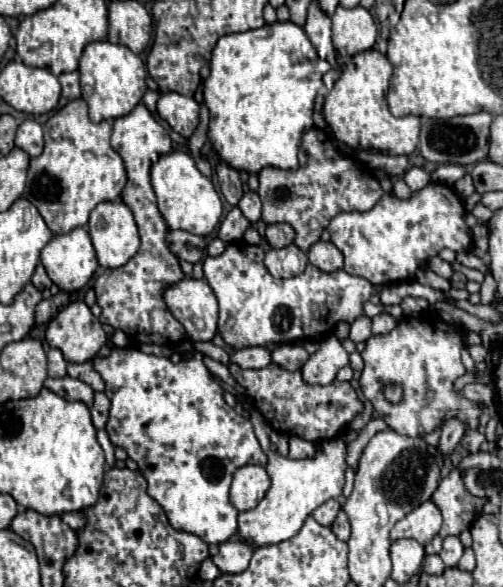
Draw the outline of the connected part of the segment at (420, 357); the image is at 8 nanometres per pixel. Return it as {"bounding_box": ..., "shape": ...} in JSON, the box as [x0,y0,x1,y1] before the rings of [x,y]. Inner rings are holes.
{"bounding_box":[361,313,483,437],"shape":[[[425,313],[421,317],[403,317],[397,327],[389,335],[373,335],[367,339],[367,347],[361,353],[365,361],[365,369],[361,373],[361,391],[363,395],[373,403],[375,411],[379,413],[385,423],[407,437],[425,437],[427,433],[435,431],[449,419],[459,419],[465,423],[465,429],[477,429],[479,427],[479,415],[483,413],[481,405],[475,401],[469,401],[461,391],[455,389],[455,381],[465,375],[465,367],[461,363],[461,351],[467,347],[465,335],[461,329],[445,323],[437,313]],[[387,383],[399,383],[405,391],[403,401],[399,405],[391,405],[383,399],[383,387]]]}

